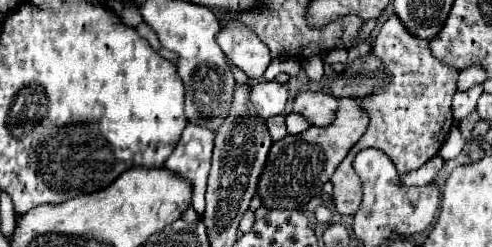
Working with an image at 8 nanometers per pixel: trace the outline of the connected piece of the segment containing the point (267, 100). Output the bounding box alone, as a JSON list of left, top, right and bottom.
[251,81,289,119]

